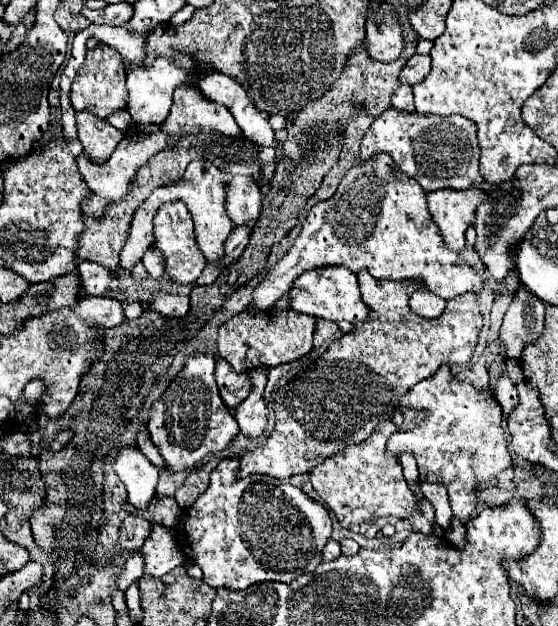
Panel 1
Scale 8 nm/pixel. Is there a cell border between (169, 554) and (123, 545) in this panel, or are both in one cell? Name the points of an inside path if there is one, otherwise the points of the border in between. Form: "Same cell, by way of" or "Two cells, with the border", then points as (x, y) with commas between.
Two cells, with the border (140, 552), (140, 549), (142, 549), (142, 547), (144, 546), (146, 539), (151, 535), (151, 530), (153, 530), (153, 524)

